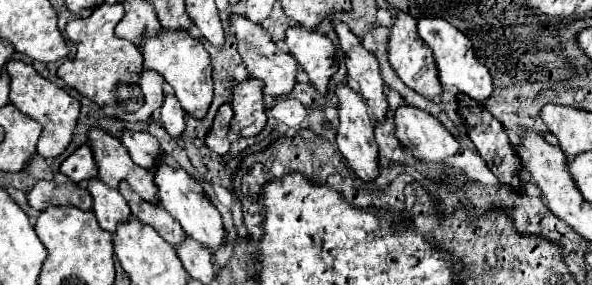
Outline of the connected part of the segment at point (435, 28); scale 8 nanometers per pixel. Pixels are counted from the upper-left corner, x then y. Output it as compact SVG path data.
M425 17L425 19L417 21L417 31L419 31L419 37L433 51L433 57L437 63L437 75L439 75L439 81L443 83L443 87L453 87L459 93L465 93L479 103L483 103L491 95L491 91L493 91L491 75L489 75L487 67L477 61L471 41L457 27L453 27L451 23L447 23L441 17L433 17L433 19Z

